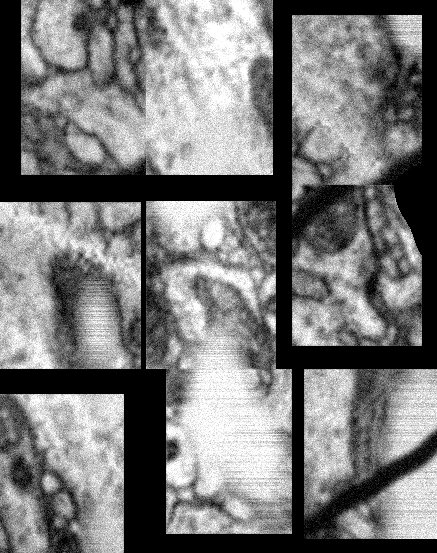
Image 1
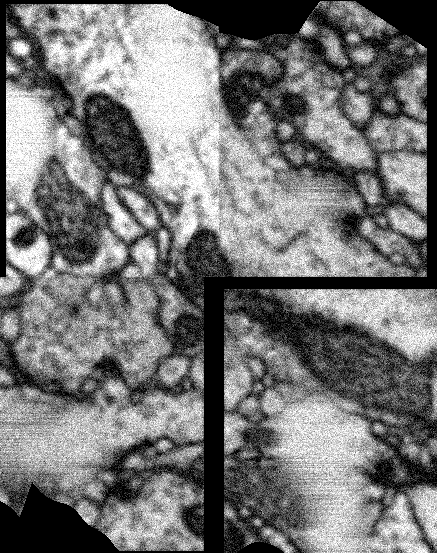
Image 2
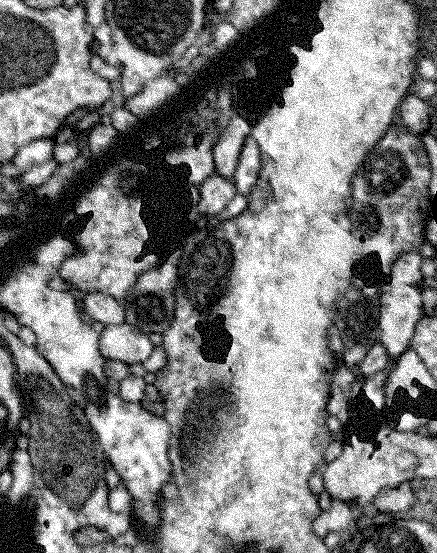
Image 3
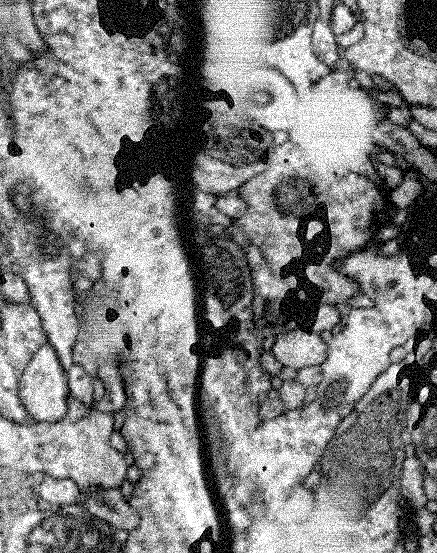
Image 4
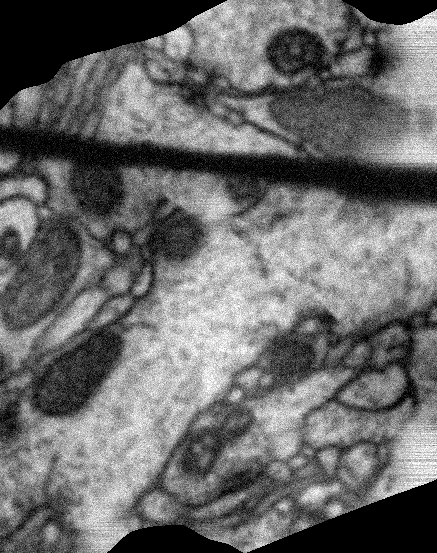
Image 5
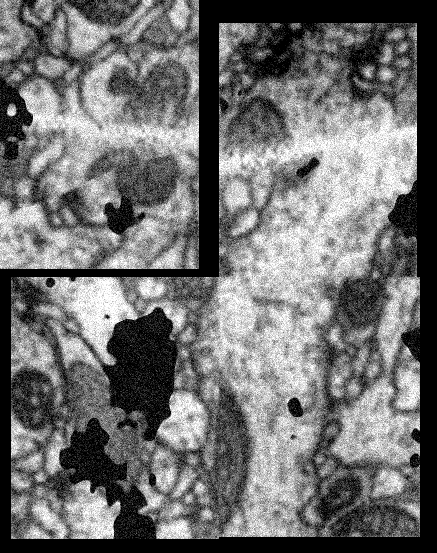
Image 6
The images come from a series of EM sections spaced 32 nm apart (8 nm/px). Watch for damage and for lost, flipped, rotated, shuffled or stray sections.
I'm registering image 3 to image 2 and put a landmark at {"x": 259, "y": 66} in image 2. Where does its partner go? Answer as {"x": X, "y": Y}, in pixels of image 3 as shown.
{"x": 417, "y": 164}

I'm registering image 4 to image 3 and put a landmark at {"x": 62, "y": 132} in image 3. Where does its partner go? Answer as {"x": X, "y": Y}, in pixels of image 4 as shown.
{"x": 401, "y": 98}

